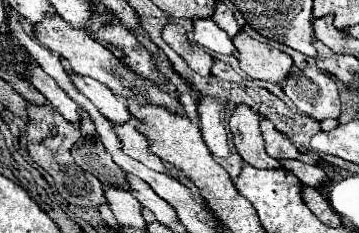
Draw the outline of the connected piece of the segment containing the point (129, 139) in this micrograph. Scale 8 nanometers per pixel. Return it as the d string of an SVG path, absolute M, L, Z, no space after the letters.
M127 122L123 126L115 126L115 132L121 138L125 154L143 162L151 170L159 170L159 172L165 172L165 174L169 172L167 164L163 160L155 158L155 154L151 154L151 146L147 146L147 138L143 138L143 134L135 128L133 122Z

